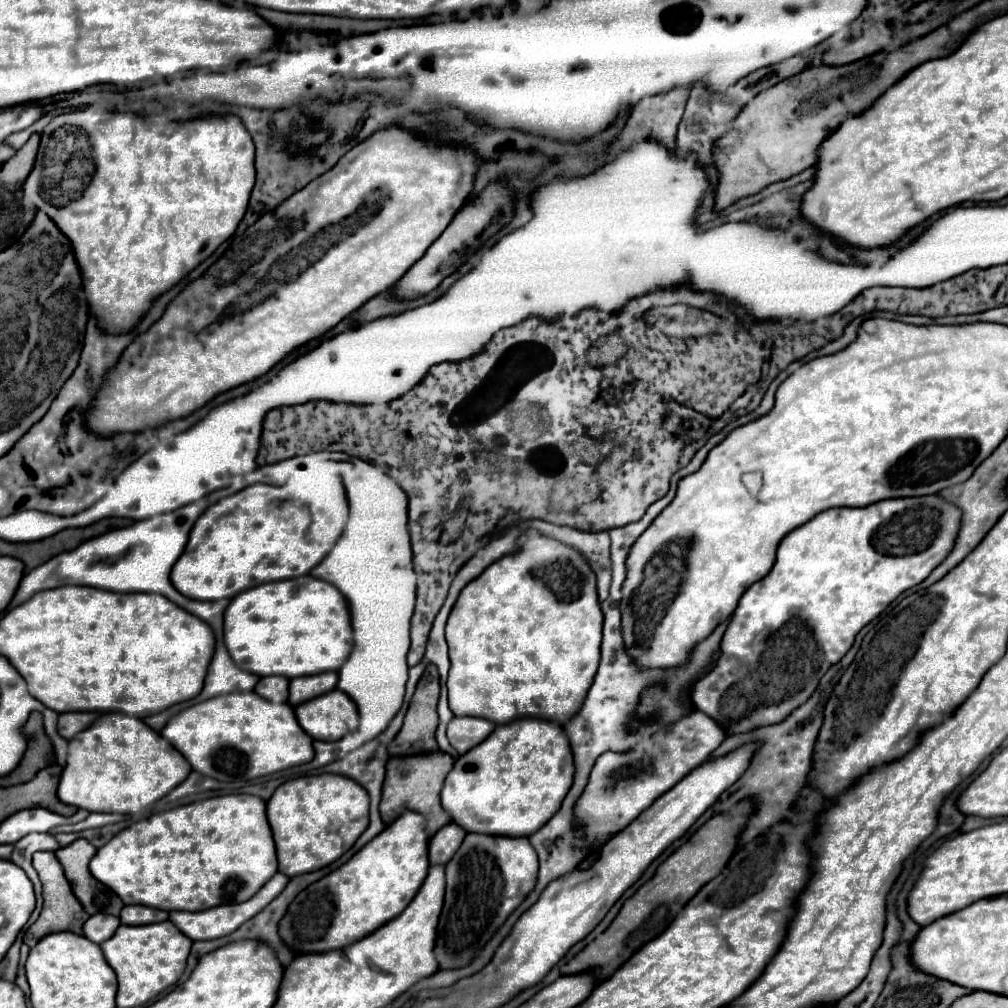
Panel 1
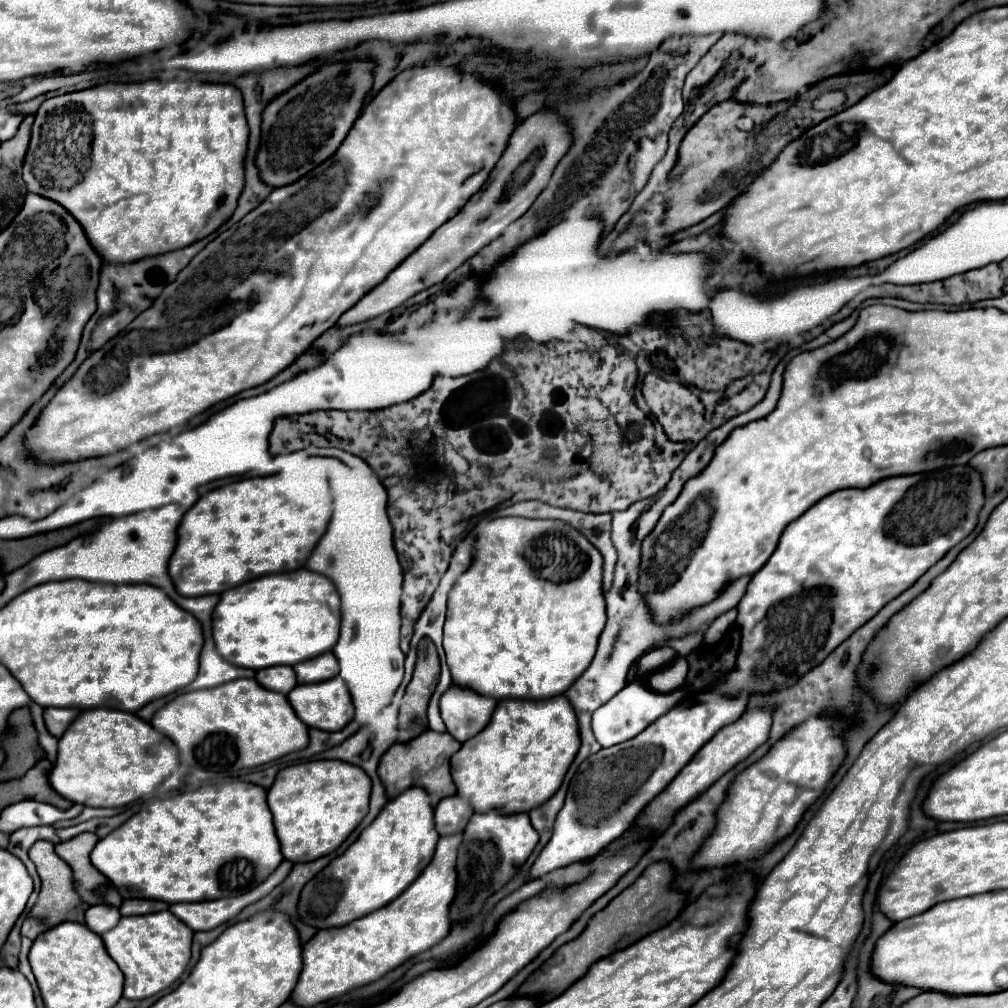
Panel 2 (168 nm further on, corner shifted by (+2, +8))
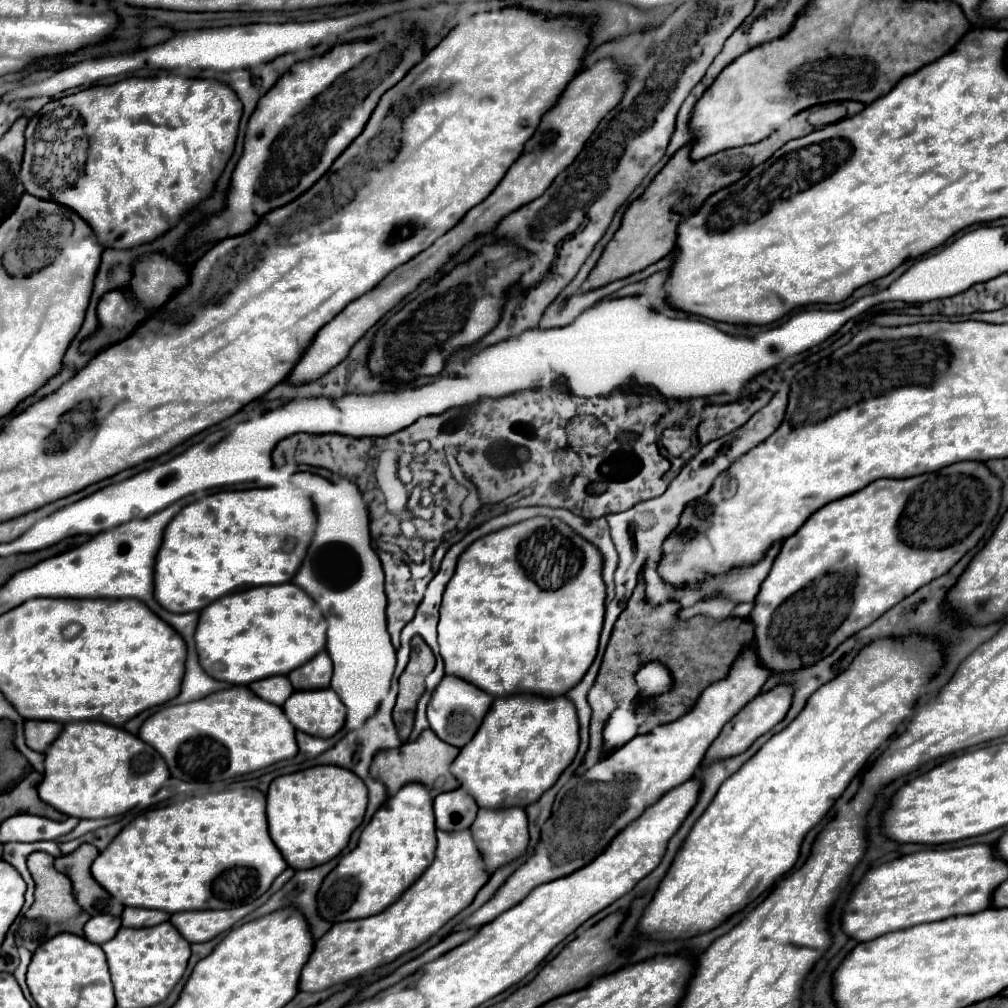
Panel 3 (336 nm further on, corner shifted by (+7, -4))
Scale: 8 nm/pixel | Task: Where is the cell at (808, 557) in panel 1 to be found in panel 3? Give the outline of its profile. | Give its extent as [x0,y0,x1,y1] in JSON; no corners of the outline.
[750,462,1002,672]

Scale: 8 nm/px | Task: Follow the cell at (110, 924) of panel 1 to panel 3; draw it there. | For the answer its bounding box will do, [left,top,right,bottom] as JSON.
[84,914,122,944]

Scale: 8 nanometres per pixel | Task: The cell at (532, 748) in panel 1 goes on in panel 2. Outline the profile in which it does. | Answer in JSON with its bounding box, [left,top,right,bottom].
[451,696,579,814]

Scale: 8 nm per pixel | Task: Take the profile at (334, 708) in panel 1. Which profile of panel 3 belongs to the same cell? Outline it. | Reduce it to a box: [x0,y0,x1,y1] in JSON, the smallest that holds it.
[282,688,346,738]

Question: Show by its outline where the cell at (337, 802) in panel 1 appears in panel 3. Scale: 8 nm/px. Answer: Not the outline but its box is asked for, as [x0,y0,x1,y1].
[266,766,368,870]

